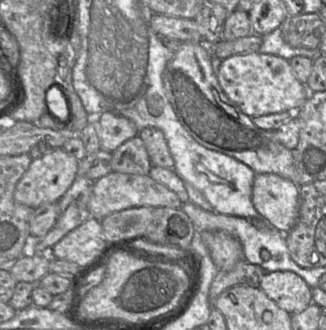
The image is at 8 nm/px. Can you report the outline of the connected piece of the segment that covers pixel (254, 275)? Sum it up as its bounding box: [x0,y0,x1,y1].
[209,258,265,307]

